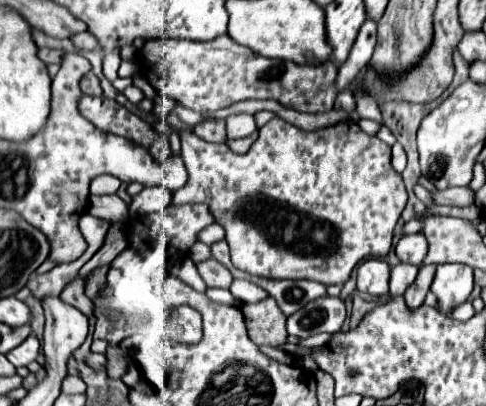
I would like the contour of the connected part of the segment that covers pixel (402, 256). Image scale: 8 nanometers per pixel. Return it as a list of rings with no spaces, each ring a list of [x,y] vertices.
[[[407,234],[397,242],[397,256],[401,262],[423,264],[425,258],[425,236],[423,234]]]

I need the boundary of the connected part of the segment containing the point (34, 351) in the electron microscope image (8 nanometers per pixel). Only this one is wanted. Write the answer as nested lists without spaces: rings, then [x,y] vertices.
[[[31,334],[21,346],[13,348],[9,354],[7,354],[7,360],[13,364],[13,366],[27,366],[29,362],[33,362],[37,356],[39,356],[39,350],[41,350],[41,344],[37,340],[35,334]]]

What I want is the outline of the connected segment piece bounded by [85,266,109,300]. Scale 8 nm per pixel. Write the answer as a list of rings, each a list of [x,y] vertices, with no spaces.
[[[103,266],[103,268],[97,268],[97,270],[89,276],[87,286],[85,286],[85,294],[87,294],[91,300],[95,300],[95,296],[105,288],[107,270],[109,270],[109,266]]]

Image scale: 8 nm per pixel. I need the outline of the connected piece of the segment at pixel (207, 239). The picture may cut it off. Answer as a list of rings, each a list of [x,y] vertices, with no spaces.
[[[211,224],[211,226],[207,226],[207,228],[199,234],[199,242],[209,244],[209,246],[211,246],[211,242],[219,242],[219,240],[223,240],[223,238],[225,238],[225,230],[223,230],[223,226],[219,226],[219,224]]]

